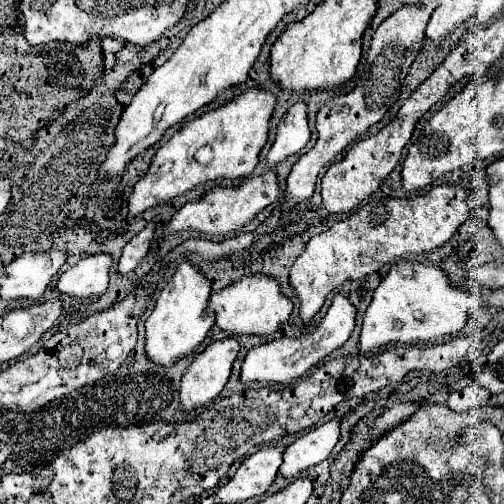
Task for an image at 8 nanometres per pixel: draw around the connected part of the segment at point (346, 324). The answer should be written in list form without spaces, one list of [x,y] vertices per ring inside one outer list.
[[[341,293],[335,295],[325,317],[311,333],[299,335],[299,337],[279,337],[279,339],[265,343],[265,345],[253,347],[243,361],[241,381],[289,383],[289,381],[305,375],[313,365],[323,361],[329,353],[333,353],[337,347],[341,347],[349,339],[349,335],[355,329],[355,313],[357,313],[357,307],[349,301],[347,295],[341,295]]]

